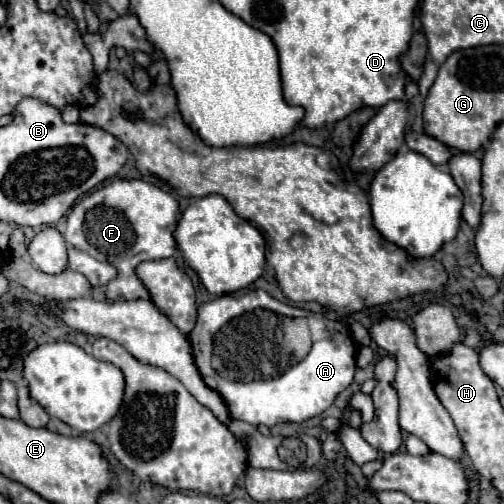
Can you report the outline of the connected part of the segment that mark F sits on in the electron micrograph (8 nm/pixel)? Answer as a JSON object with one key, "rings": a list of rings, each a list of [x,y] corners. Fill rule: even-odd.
{"rings":[[[114,179],[94,193],[78,201],[66,219],[66,241],[80,251],[106,261],[118,269],[114,281],[108,283],[106,297],[116,299],[148,299],[148,291],[140,285],[134,269],[142,261],[156,261],[176,255],[174,229],[178,223],[178,201],[160,187],[142,179]]]}

